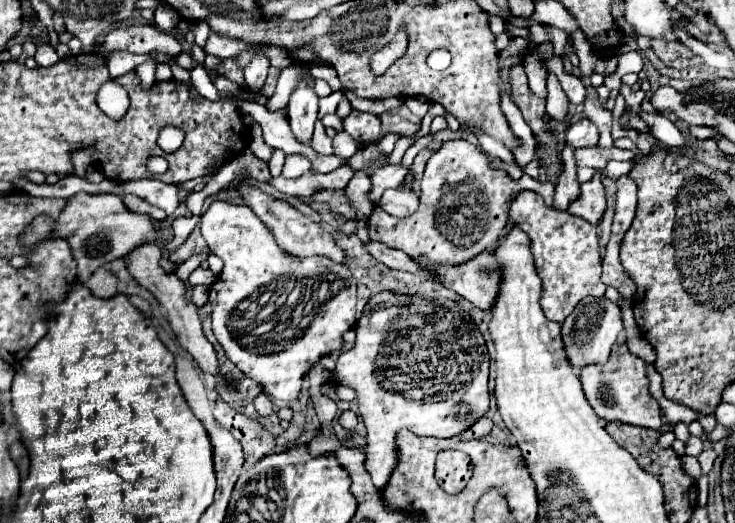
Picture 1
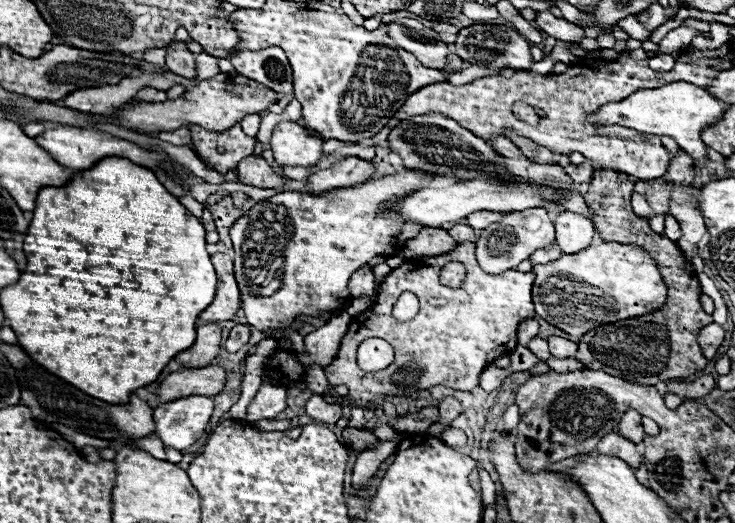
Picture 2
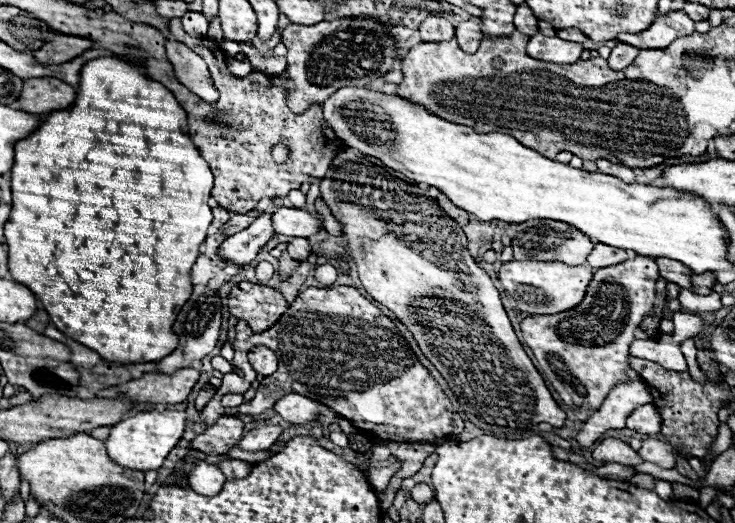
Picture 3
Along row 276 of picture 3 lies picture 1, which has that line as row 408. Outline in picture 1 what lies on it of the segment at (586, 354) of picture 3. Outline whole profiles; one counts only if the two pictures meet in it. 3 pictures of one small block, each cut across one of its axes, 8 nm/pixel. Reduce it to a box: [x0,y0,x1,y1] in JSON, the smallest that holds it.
[580,344,662,428]

